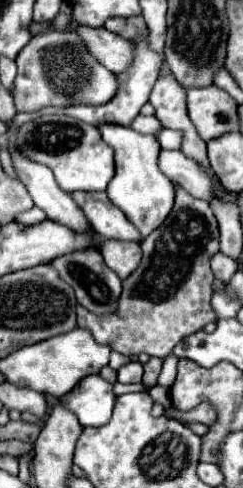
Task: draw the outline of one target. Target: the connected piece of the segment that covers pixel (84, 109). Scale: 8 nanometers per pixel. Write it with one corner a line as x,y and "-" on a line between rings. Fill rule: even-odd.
140,34
132,40
134,44
134,58
132,58
132,64
130,68
126,68
124,72
116,74
116,80
118,80
118,92
114,94
114,98
102,106
68,106
68,108
42,108
38,112
32,112
32,114
18,114
16,116
16,124
26,124
38,116
46,116
46,114
66,114
66,116
72,116
72,118
78,118
82,122
88,122
88,124
102,124
102,122
114,122
114,124
122,124
122,126
130,126
132,120
138,116
140,108
148,102
148,96
152,92
152,86
154,82
158,80
158,74
160,74
160,68
164,64
164,54
156,52
150,48
150,40
148,40
148,34

